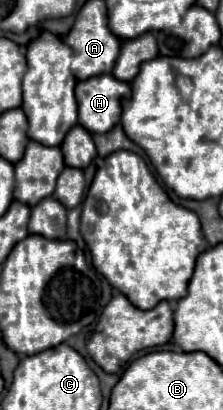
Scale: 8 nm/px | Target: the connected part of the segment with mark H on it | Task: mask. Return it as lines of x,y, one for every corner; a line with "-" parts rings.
112,74
78,82
78,124
92,134
106,134
120,122
124,98
130,98
130,84
112,78

